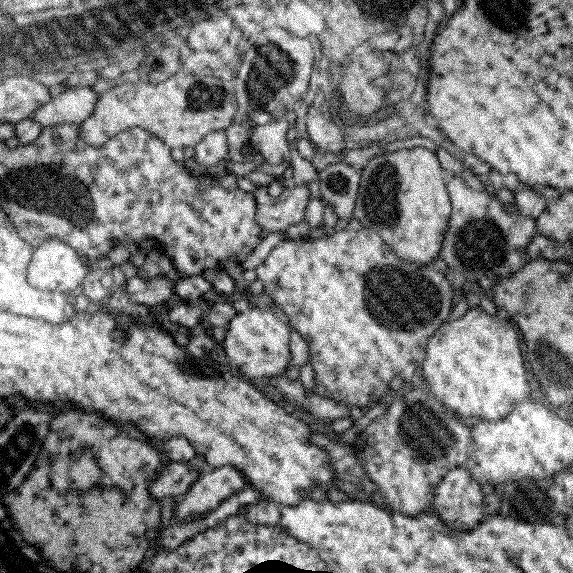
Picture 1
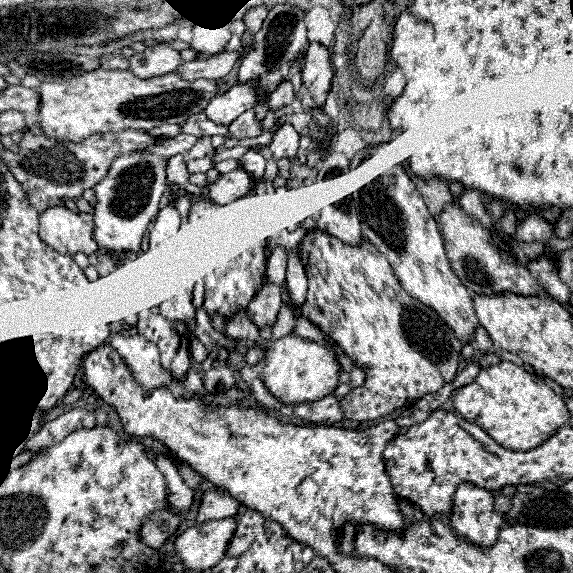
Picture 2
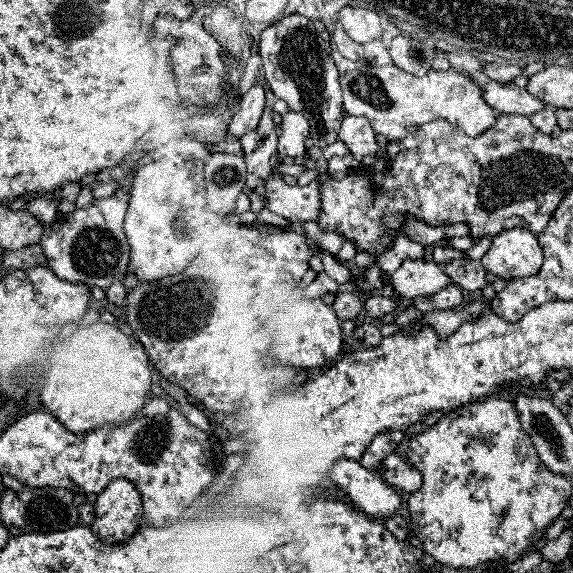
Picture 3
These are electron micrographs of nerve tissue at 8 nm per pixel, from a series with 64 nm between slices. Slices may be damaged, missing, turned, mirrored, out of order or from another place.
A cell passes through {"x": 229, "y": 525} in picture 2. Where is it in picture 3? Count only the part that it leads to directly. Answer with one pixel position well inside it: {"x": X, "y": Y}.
{"x": 373, "y": 496}

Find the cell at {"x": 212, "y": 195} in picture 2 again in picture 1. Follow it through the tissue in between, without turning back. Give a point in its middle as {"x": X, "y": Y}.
{"x": 275, "y": 214}

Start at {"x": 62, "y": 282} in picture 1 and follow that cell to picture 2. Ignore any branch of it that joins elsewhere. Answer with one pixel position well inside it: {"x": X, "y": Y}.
{"x": 61, "y": 230}

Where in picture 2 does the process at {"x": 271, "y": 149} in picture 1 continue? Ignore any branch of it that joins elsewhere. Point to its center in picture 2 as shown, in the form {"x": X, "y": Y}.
{"x": 284, "y": 144}

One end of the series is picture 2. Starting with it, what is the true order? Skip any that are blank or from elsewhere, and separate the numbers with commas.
2, 3, 1

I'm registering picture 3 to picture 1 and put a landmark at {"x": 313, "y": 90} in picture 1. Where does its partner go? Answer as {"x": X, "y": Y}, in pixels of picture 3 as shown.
{"x": 255, "y": 80}

